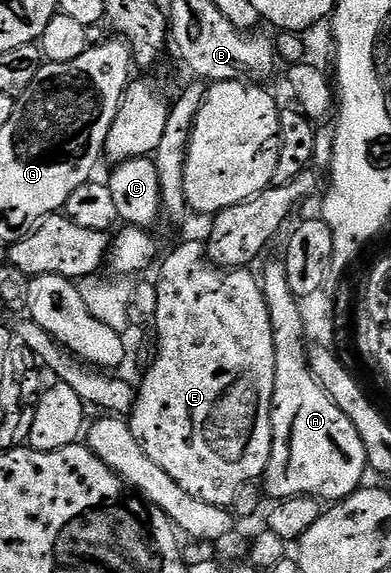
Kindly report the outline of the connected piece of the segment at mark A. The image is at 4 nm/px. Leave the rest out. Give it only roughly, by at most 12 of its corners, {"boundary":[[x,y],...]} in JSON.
{"boundary":[[281,259],[260,271],[276,346],[271,501],[337,502],[364,442],[310,369]]}

